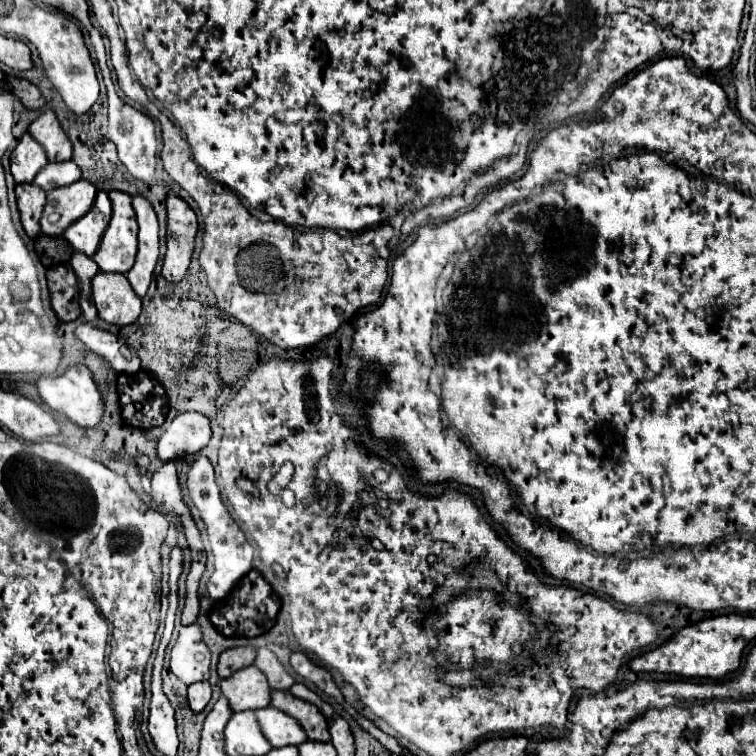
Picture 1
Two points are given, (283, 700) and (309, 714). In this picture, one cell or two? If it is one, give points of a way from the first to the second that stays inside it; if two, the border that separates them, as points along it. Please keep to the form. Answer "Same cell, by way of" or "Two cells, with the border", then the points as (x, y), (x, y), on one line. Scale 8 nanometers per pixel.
Same cell, by way of (296, 711)

